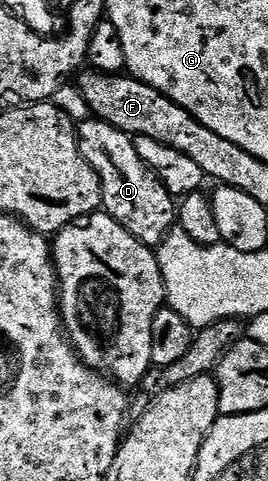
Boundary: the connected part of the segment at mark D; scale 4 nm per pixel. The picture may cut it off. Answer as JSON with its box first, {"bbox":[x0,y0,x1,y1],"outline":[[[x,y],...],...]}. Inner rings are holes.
{"bbox":[78,120,177,249],"outline":[[[104,120],[78,121],[79,149],[91,169],[99,175],[103,187],[102,211],[106,212],[133,238],[151,248],[158,249],[177,224],[177,200],[167,191],[157,174],[137,154],[134,139],[126,132],[109,126]]]}

